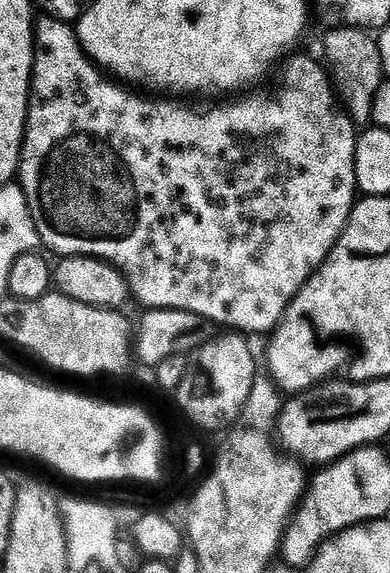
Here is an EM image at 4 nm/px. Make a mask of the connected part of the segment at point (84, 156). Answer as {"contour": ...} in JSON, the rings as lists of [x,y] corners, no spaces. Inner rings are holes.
{"contour":[[[42,16],[34,23],[34,71],[30,77],[30,107],[28,108],[28,116],[26,117],[26,135],[22,141],[22,160],[18,164],[17,177],[20,179],[20,185],[26,203],[30,209],[30,215],[34,218],[34,227],[38,229],[38,236],[43,247],[51,246],[55,250],[55,255],[65,256],[67,254],[87,254],[89,258],[101,258],[103,262],[109,262],[111,266],[118,267],[126,278],[126,283],[130,286],[130,293],[135,299],[139,298],[143,302],[144,307],[150,310],[181,310],[184,313],[195,314],[201,320],[207,323],[215,322],[218,326],[231,326],[231,331],[241,332],[243,335],[250,334],[266,334],[278,329],[278,325],[282,323],[282,317],[286,315],[286,310],[290,307],[290,302],[297,294],[302,291],[304,284],[312,275],[318,271],[323,260],[325,260],[332,248],[340,240],[340,236],[344,232],[346,222],[350,219],[350,212],[356,205],[356,172],[354,171],[354,157],[356,156],[356,148],[358,147],[359,135],[356,131],[354,122],[351,121],[349,114],[344,109],[343,103],[340,101],[339,95],[336,93],[335,87],[332,85],[331,75],[325,69],[323,71],[310,58],[304,58],[298,61],[294,66],[294,90],[286,90],[279,96],[278,102],[274,98],[254,98],[242,104],[236,104],[228,107],[226,110],[214,110],[210,114],[196,114],[192,110],[188,110],[182,106],[176,106],[170,100],[162,100],[158,104],[154,102],[145,102],[142,98],[133,98],[117,81],[111,80],[99,67],[90,61],[90,57],[86,55],[86,51],[82,49],[80,40],[78,39],[75,27],[69,22],[61,22],[58,18]]]}

